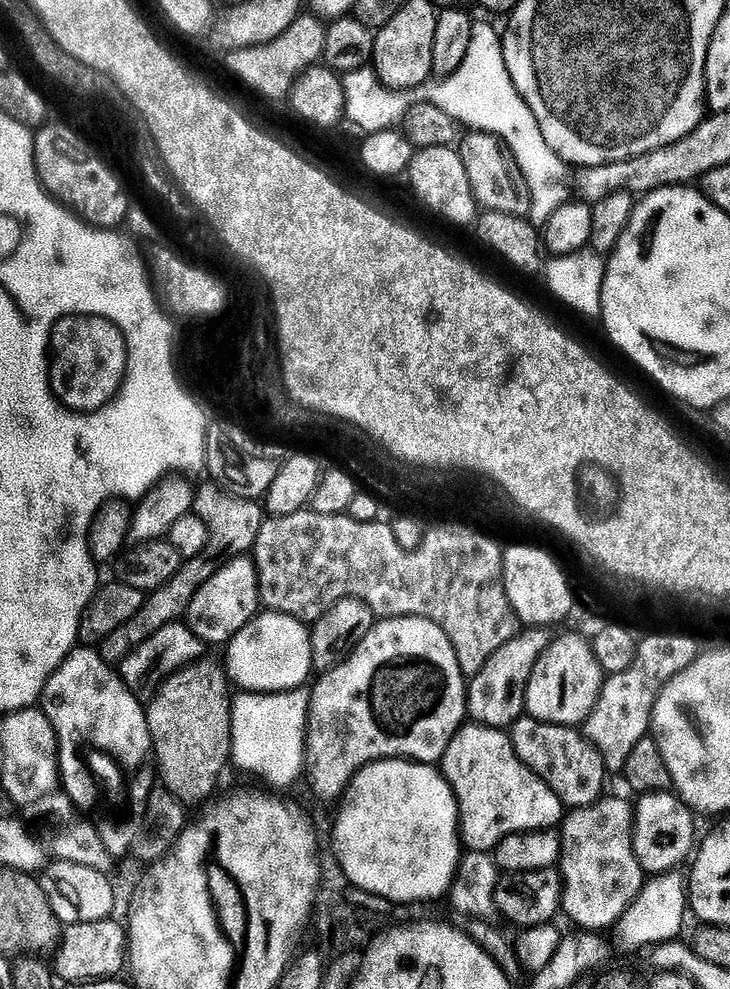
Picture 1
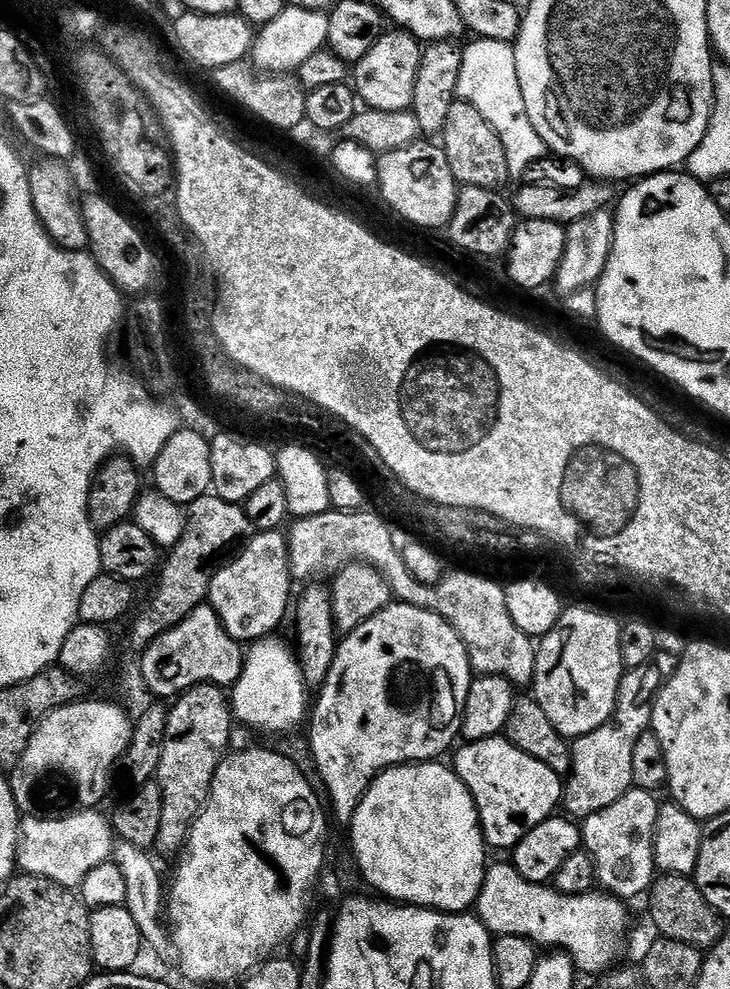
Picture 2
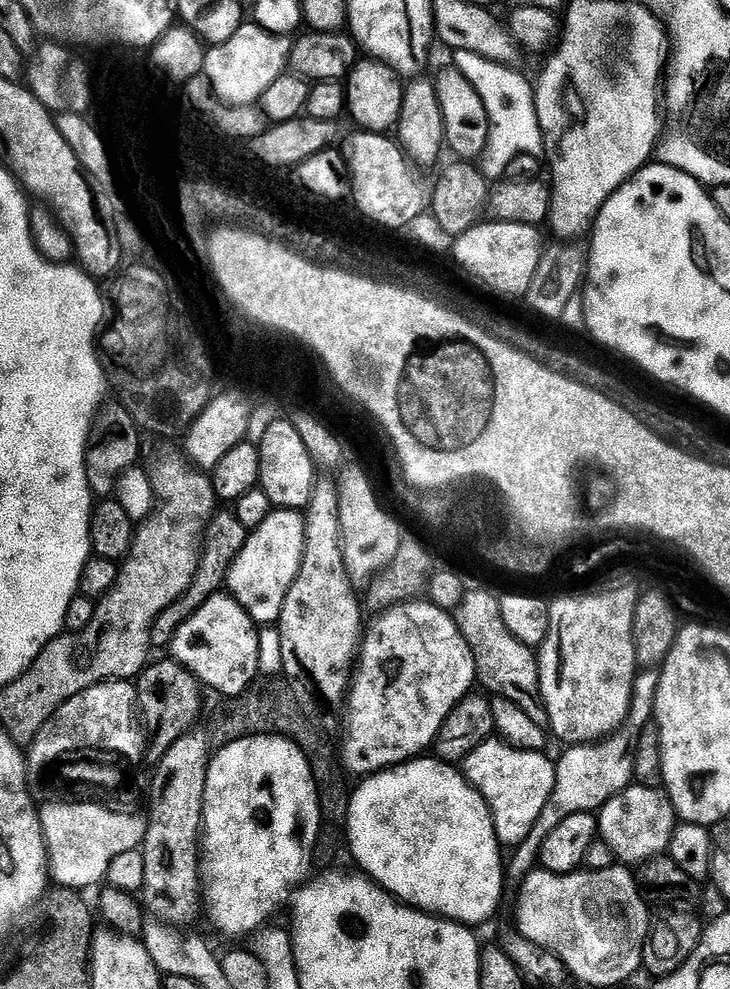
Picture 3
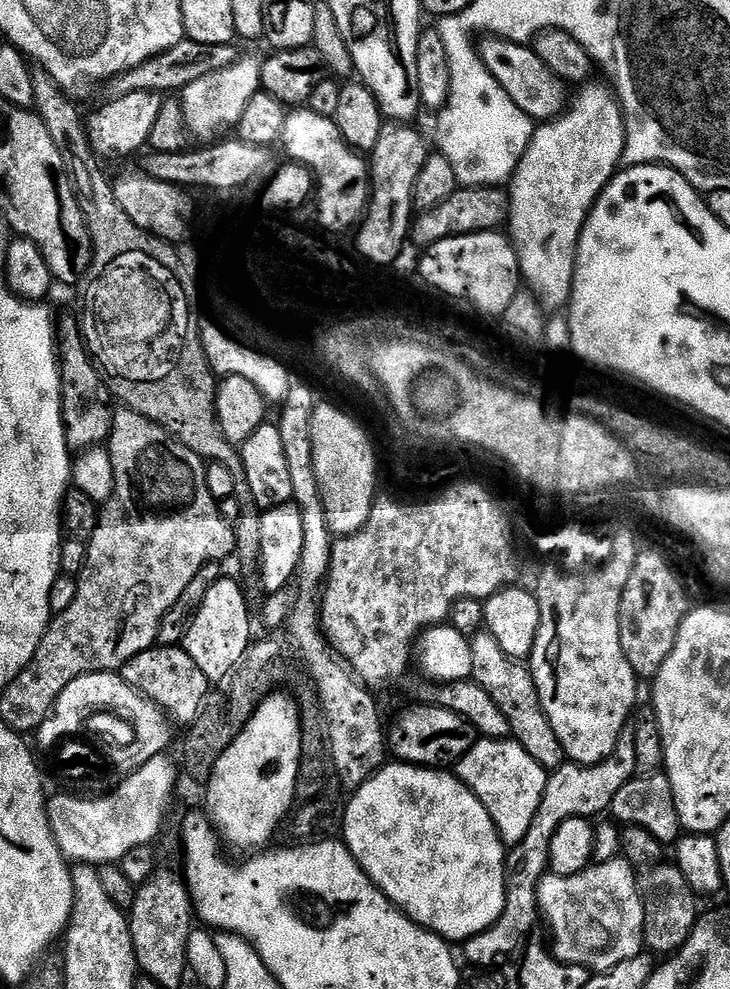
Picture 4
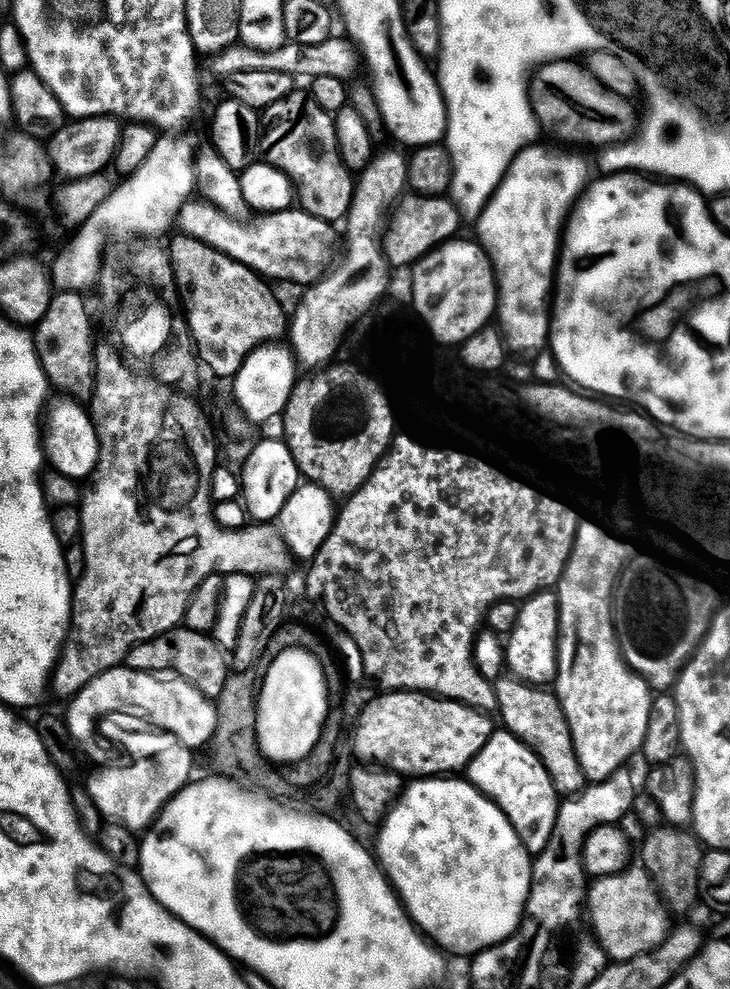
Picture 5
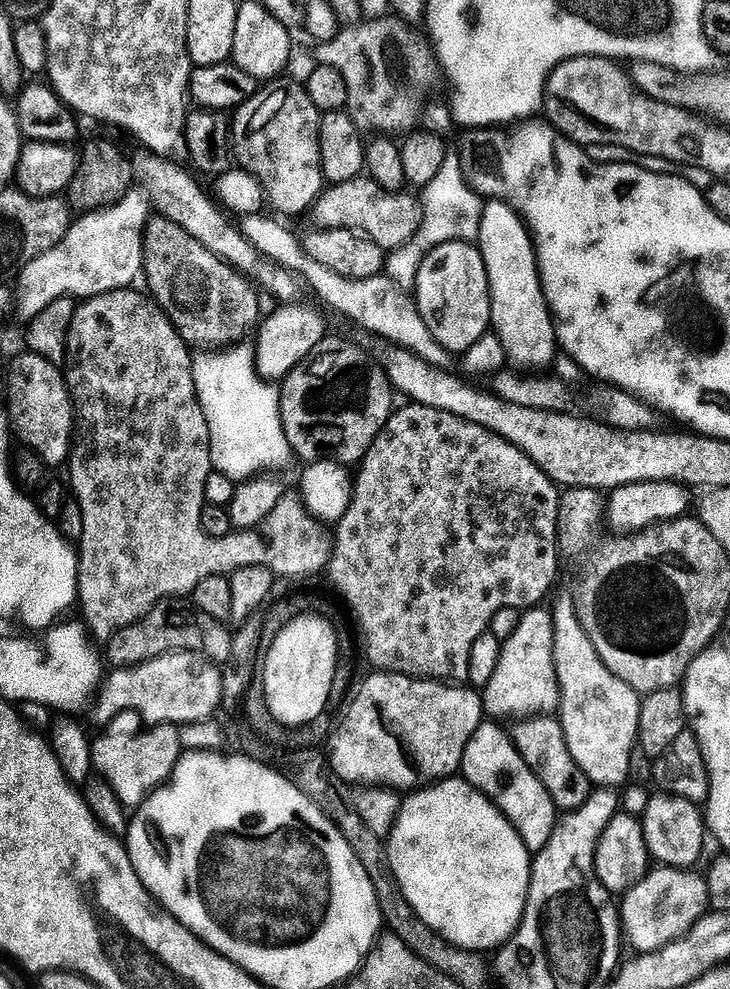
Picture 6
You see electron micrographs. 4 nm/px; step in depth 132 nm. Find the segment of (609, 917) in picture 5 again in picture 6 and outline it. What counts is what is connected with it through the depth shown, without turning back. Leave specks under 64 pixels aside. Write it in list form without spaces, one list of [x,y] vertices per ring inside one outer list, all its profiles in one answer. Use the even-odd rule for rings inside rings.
[[[656,866],[623,893],[619,905],[622,932],[637,953],[659,952],[687,934],[709,911],[708,881],[699,871]]]

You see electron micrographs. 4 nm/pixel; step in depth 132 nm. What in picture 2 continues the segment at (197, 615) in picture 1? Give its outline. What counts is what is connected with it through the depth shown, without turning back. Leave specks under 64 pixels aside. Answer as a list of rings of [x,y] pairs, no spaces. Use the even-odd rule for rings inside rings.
[[[280,530],[261,531],[243,545],[239,555],[212,575],[207,599],[222,626],[234,639],[241,642],[263,640],[283,622],[287,612],[289,615],[288,595],[292,592],[292,579],[294,573],[289,567],[285,533]]]

